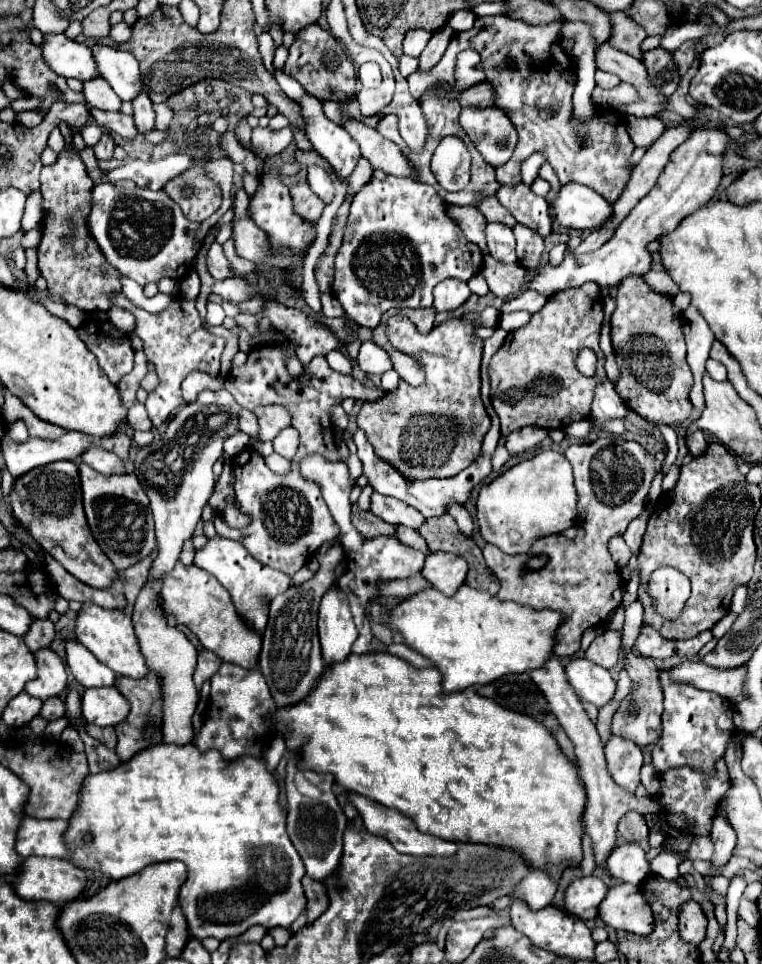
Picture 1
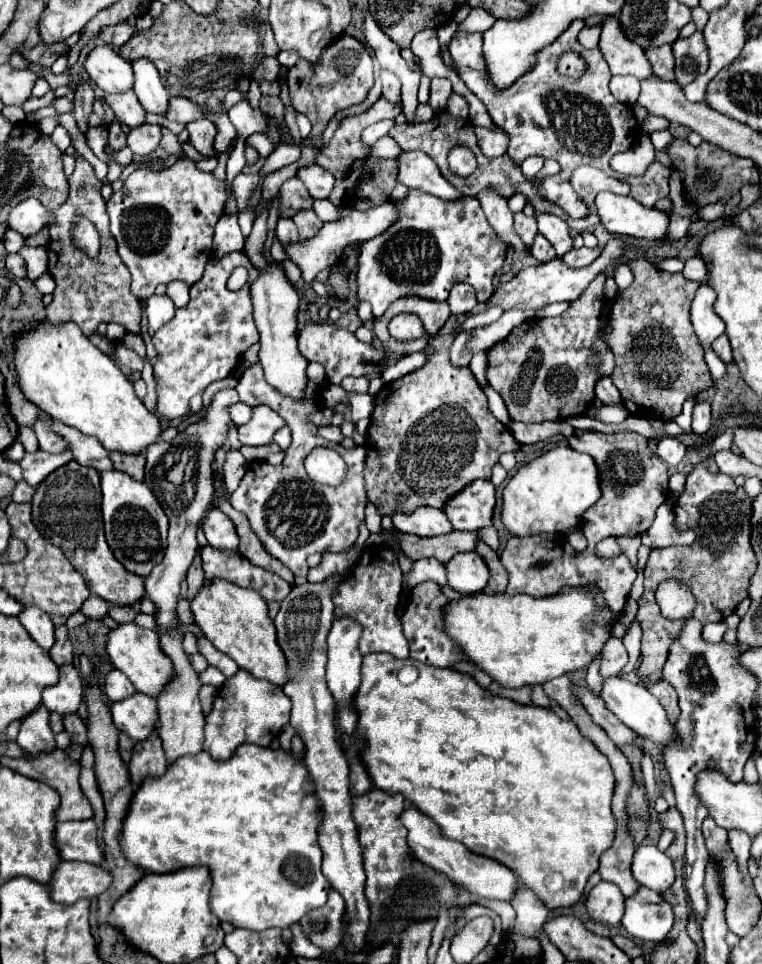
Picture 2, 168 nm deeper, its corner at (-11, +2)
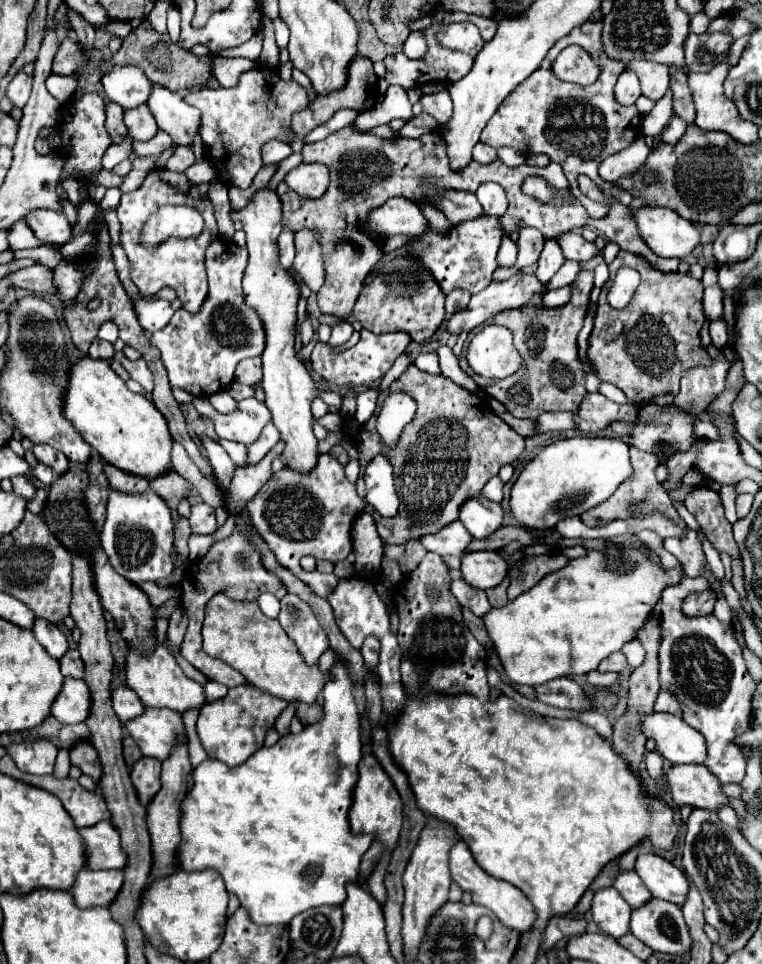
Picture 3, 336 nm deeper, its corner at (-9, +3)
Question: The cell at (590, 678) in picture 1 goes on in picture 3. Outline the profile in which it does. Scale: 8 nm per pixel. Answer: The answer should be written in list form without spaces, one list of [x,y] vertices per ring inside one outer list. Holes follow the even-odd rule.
[[[651,713],[651,717],[643,717],[643,733],[657,743],[657,751],[669,763],[703,765],[707,759],[705,737],[677,715]]]

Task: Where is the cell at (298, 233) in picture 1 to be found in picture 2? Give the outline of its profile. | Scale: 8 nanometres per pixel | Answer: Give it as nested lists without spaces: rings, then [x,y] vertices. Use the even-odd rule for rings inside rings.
[[[279,218],[279,222],[276,224],[276,236],[282,247],[285,248],[287,244],[299,240],[299,230],[291,218]]]

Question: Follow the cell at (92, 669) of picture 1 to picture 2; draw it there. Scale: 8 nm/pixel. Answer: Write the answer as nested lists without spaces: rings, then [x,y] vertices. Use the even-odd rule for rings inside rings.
[[[117,668],[109,670],[109,674],[105,676],[103,690],[105,690],[105,694],[107,694],[107,698],[109,698],[111,702],[115,702],[115,700],[119,700],[119,698],[125,698],[125,696],[129,696],[129,694],[135,694],[135,688],[133,688],[133,684],[129,682],[129,678],[127,678],[121,670],[117,670]]]

